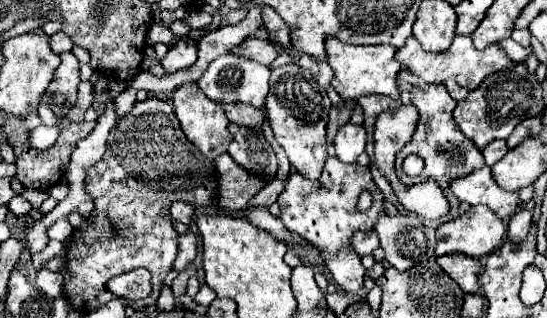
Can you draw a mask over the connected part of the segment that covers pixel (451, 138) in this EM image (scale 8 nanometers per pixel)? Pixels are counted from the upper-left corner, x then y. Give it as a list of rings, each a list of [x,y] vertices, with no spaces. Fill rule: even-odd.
[[[408,69],[400,71],[400,79],[402,79],[402,103],[410,103],[420,111],[420,121],[418,121],[418,129],[412,137],[412,141],[400,151],[398,159],[396,159],[396,173],[398,177],[406,183],[406,185],[414,185],[414,183],[422,183],[424,179],[436,179],[440,183],[440,187],[444,189],[446,199],[450,201],[450,213],[444,217],[444,221],[456,219],[458,217],[458,205],[460,201],[456,199],[456,195],[450,193],[450,181],[458,179],[458,177],[466,177],[472,171],[484,167],[484,157],[482,151],[468,139],[464,137],[464,133],[460,131],[460,127],[456,127],[454,119],[452,119],[452,111],[456,107],[456,101],[448,95],[448,91],[444,89],[442,83],[424,83],[422,79],[418,79],[414,73],[410,73]],[[436,145],[442,145],[446,149],[446,153],[436,153]],[[416,153],[424,159],[424,171],[418,177],[408,177],[400,167],[404,163],[404,159]]]

